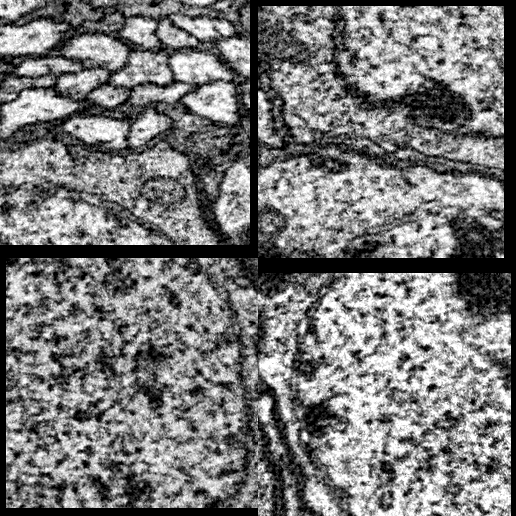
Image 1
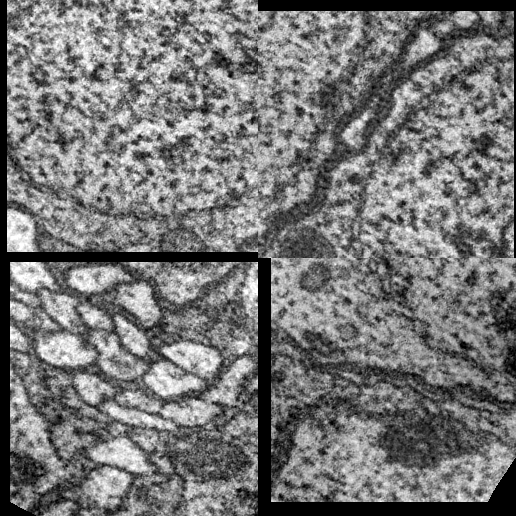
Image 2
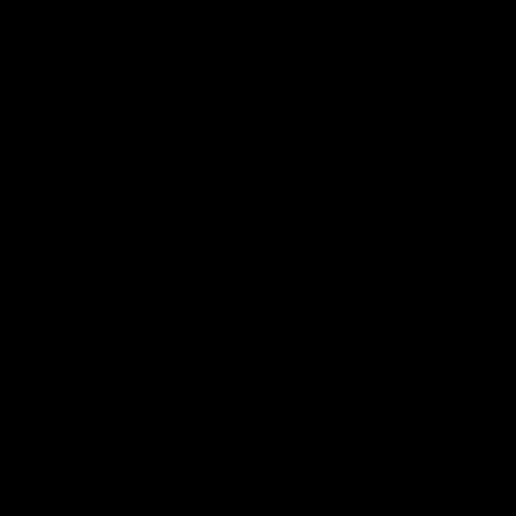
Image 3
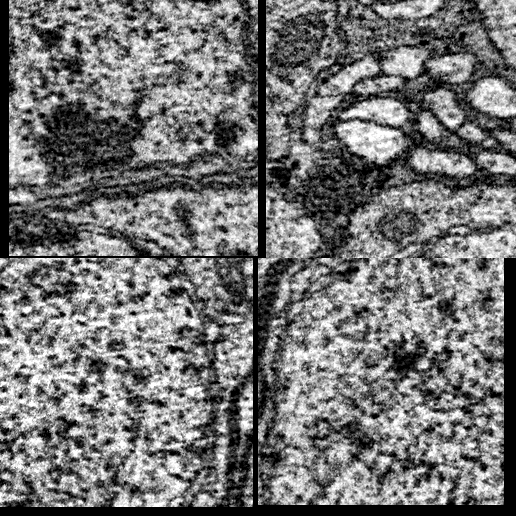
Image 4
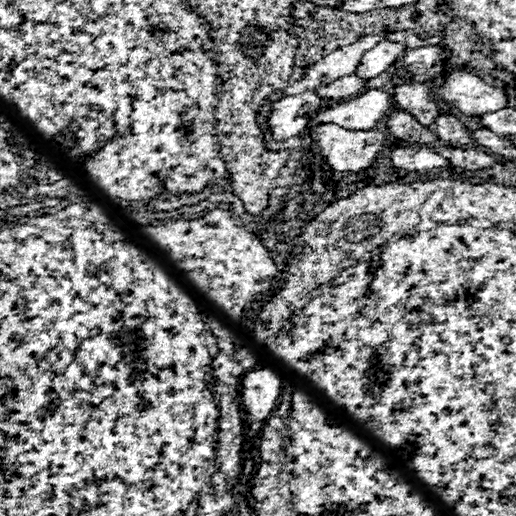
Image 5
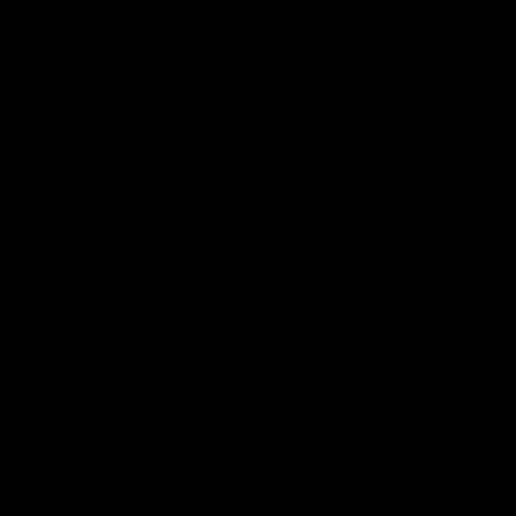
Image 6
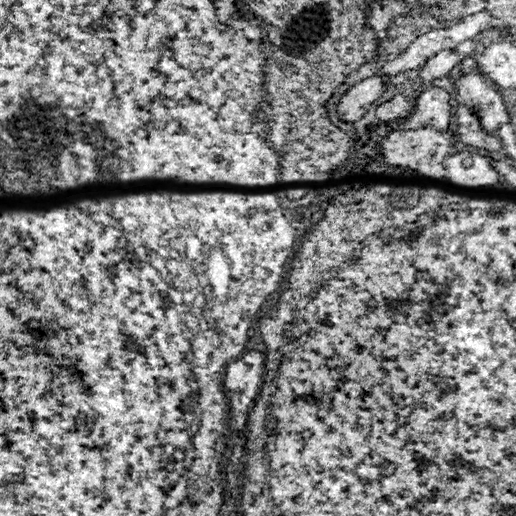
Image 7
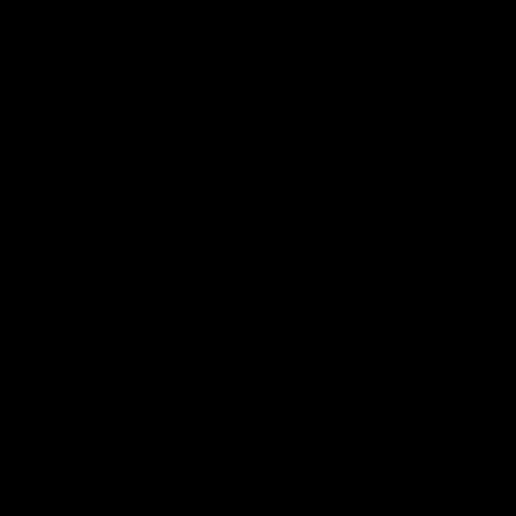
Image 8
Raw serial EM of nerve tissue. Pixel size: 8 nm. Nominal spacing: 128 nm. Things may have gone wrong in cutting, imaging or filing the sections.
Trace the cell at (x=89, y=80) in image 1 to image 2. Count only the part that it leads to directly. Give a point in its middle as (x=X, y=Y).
(x=61, y=307)

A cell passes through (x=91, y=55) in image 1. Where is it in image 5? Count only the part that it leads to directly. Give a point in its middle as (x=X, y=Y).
(x=469, y=94)

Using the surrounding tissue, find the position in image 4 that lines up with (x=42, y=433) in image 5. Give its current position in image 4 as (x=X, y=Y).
(x=46, y=420)

